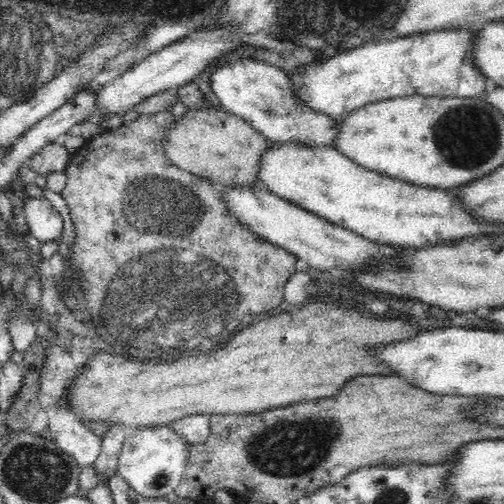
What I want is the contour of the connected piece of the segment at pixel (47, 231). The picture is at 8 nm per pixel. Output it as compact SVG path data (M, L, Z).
M27 197L23 207L30 233L34 238L48 242L62 236L64 220L48 199Z

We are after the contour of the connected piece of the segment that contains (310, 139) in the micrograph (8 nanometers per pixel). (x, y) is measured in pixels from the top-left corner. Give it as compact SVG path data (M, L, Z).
M240 58L216 66L210 85L223 110L242 117L272 143L319 144L334 148L334 138L340 132L340 119L316 111L294 96L294 83L282 69L254 59Z

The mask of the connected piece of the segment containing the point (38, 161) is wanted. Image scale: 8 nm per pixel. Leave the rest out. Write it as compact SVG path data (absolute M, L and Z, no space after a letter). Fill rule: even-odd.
M57 140L40 148L40 152L34 154L25 164L37 174L46 177L50 172L64 172L70 162L70 156L62 141Z

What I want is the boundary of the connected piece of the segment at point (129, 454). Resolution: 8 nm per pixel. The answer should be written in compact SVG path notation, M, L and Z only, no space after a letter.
M170 425L140 427L129 431L119 452L116 475L121 476L138 495L172 498L173 490L180 484L190 458L190 443L178 435Z

